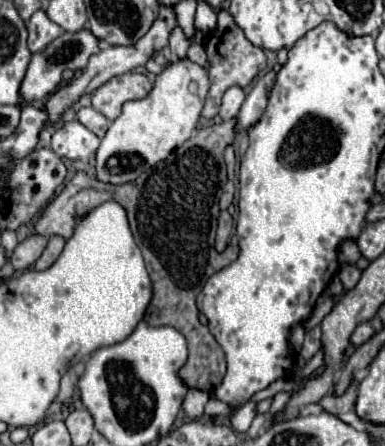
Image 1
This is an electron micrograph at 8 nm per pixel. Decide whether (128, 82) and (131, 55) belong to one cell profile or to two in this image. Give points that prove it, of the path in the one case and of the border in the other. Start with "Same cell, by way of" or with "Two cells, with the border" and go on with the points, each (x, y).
Two cells, with the border (92, 94), (95, 92), (95, 89), (98, 89), (103, 83), (117, 75), (141, 70)

